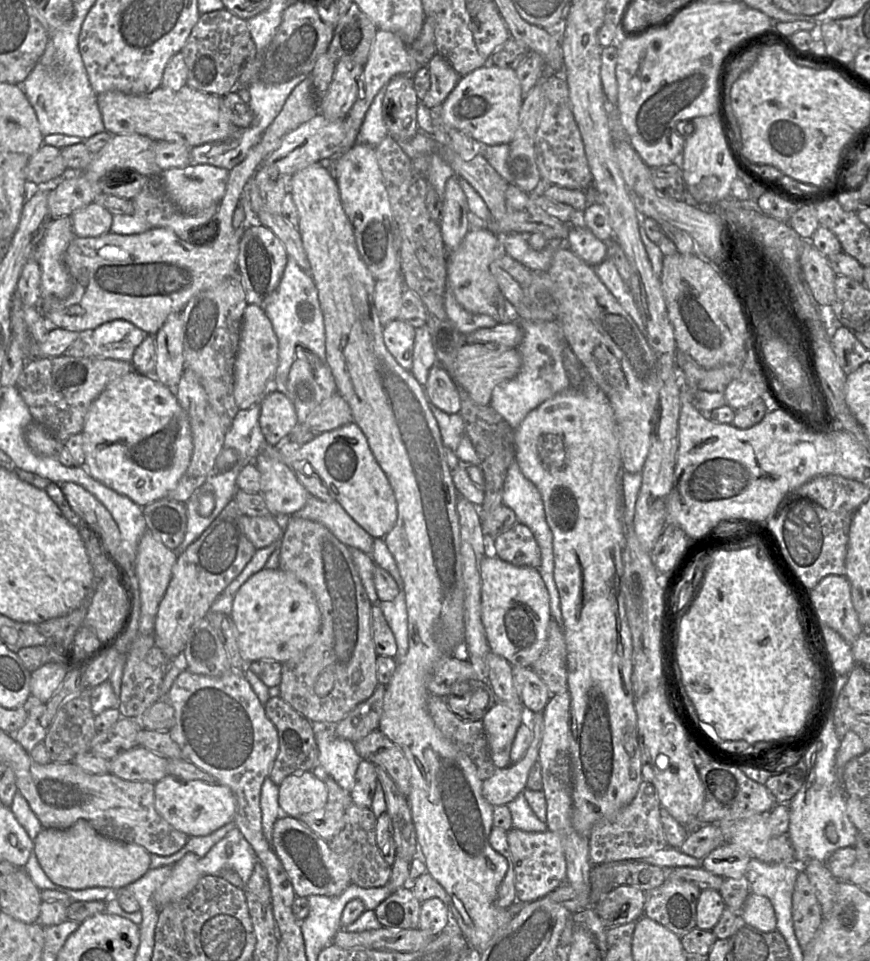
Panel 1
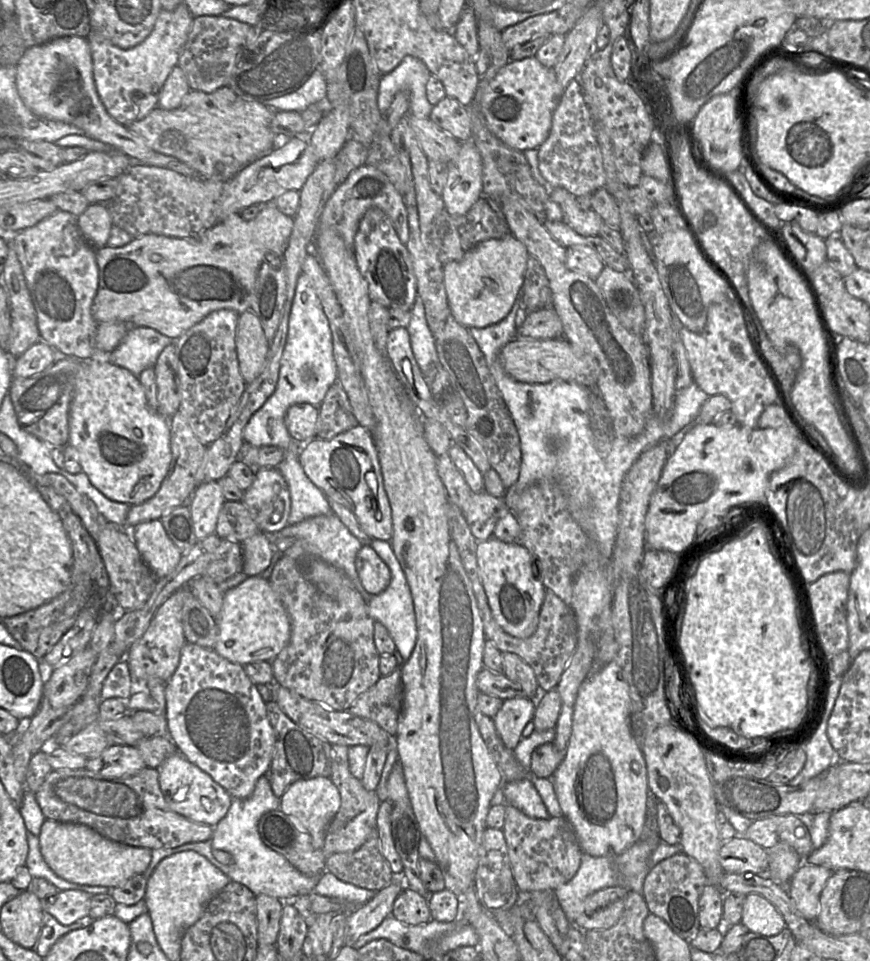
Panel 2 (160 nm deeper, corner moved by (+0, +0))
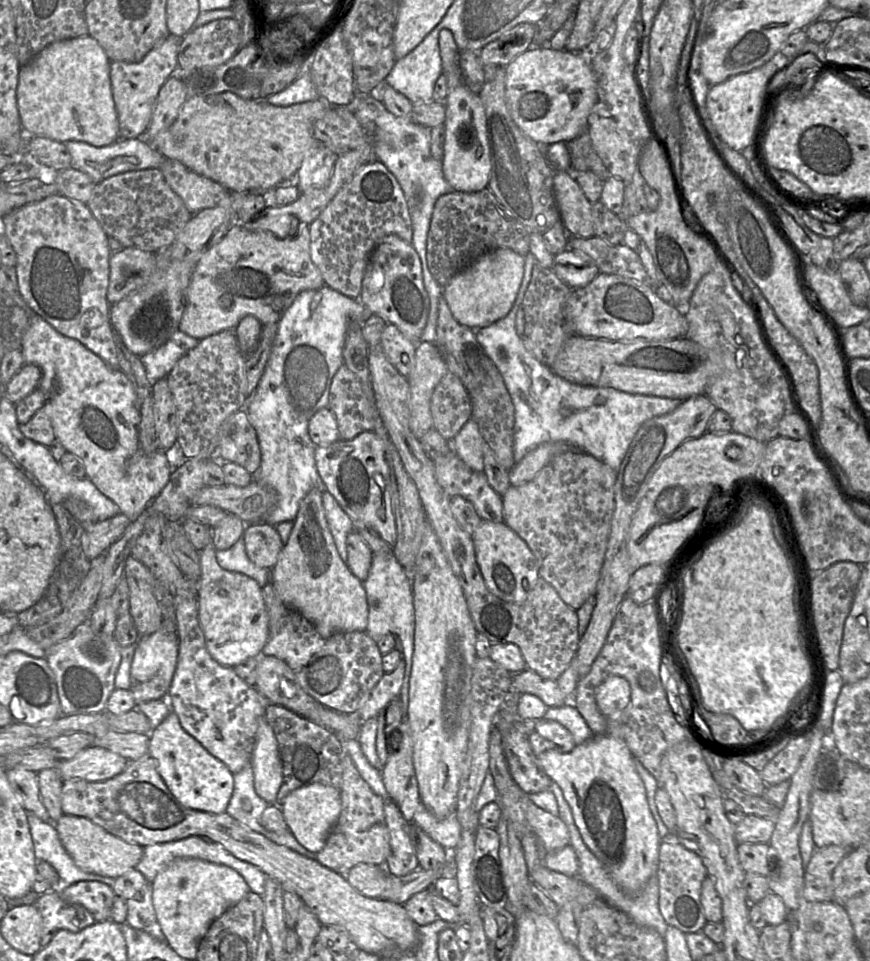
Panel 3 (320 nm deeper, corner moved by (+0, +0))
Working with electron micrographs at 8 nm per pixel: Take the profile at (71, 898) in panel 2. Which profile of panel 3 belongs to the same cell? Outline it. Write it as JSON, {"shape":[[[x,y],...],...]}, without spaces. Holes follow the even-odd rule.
{"shape":[[[79,881],[59,887],[61,897],[68,903],[80,904],[93,915],[96,922],[110,919],[113,888],[99,881]]]}

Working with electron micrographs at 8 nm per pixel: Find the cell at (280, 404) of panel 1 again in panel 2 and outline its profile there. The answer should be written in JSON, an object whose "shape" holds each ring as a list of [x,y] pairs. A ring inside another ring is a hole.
{"shape":[[[307,403],[292,405],[286,412],[285,425],[291,437],[300,443],[315,438],[319,410]]]}

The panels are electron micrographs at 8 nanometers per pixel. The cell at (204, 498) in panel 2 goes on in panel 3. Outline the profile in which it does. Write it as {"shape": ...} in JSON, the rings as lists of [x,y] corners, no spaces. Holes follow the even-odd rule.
{"shape":[[[212,542],[200,552],[201,576],[197,582],[198,620],[206,648],[219,664],[234,667],[248,658],[258,657],[269,636],[269,618],[262,587],[249,576],[223,569],[216,560]]]}

